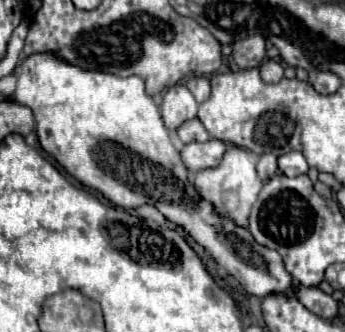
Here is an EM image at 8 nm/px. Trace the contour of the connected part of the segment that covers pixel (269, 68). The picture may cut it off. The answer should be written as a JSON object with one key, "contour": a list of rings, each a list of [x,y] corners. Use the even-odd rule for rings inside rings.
{"contour":[[[265,60],[259,70],[261,70],[261,78],[265,82],[269,82],[269,84],[275,84],[275,82],[279,82],[283,78],[283,66],[279,62],[275,62],[275,60]]]}

